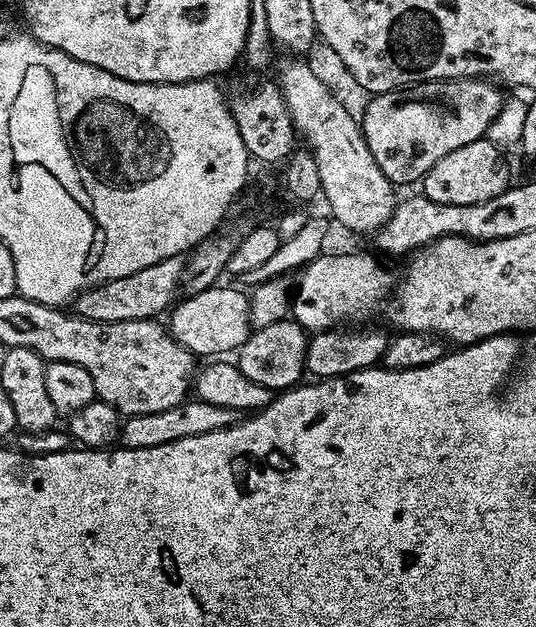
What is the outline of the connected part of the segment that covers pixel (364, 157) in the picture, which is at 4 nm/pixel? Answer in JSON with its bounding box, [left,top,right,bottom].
[278,63,398,234]

